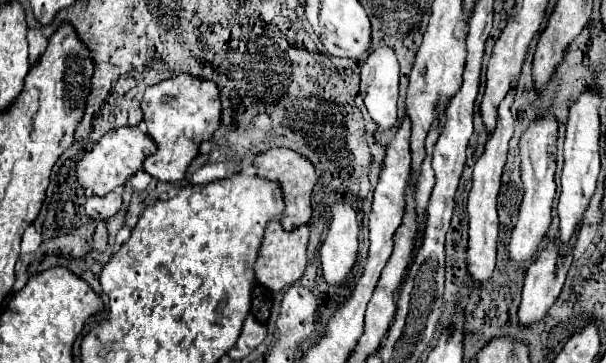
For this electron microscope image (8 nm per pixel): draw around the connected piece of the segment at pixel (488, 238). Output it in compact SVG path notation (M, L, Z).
M514 90L506 96L498 110L498 124L496 132L488 138L484 154L474 166L472 174L472 190L468 196L468 216L470 216L470 230L468 230L468 250L466 250L466 264L468 272L472 274L474 282L484 284L492 278L492 272L496 268L496 244L498 244L498 212L496 212L496 196L500 188L500 176L506 164L506 154L508 154L508 142L514 134L514 118L510 114L510 106L514 100Z

